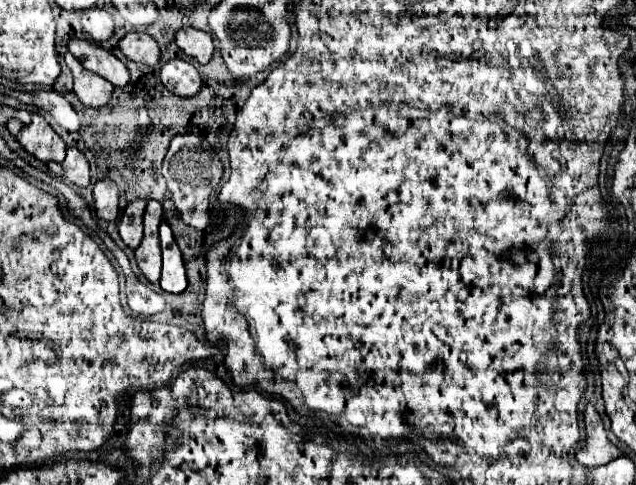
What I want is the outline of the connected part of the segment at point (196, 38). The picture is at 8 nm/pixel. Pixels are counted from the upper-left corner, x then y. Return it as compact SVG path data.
M194 27L178 29L174 35L174 41L184 55L192 57L198 63L208 63L212 59L212 53L214 53L212 37L200 29L194 29Z

